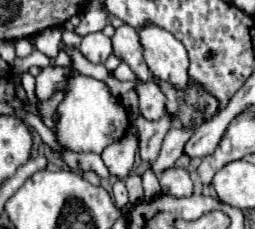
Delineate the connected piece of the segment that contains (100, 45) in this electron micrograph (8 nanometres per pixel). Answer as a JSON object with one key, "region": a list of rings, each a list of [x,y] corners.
{"region":[[[94,32],[82,38],[80,44],[80,52],[92,62],[92,64],[104,64],[106,58],[112,54],[112,40],[102,34],[102,32]]]}

